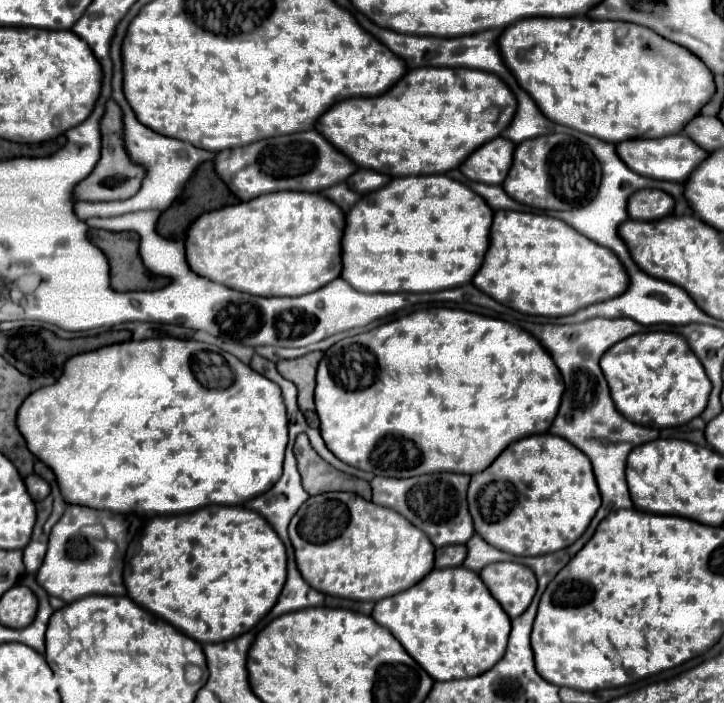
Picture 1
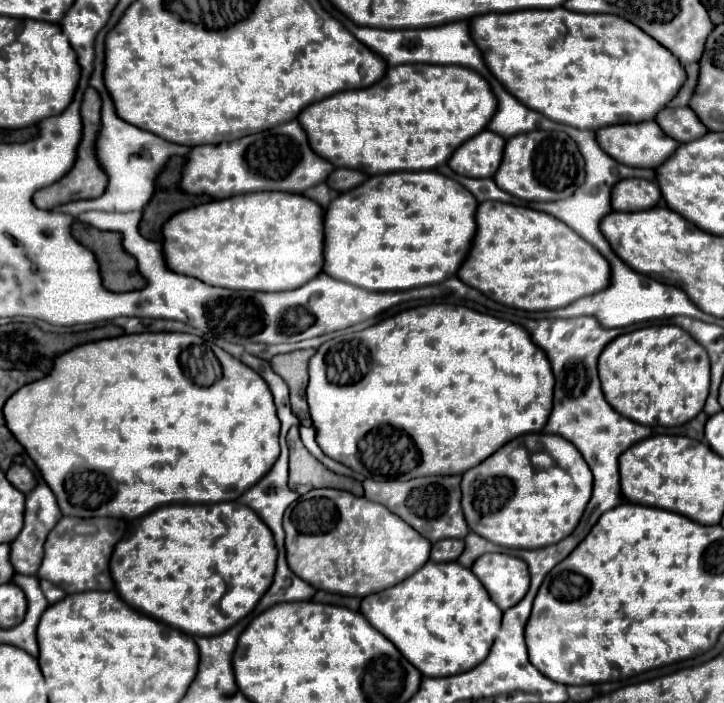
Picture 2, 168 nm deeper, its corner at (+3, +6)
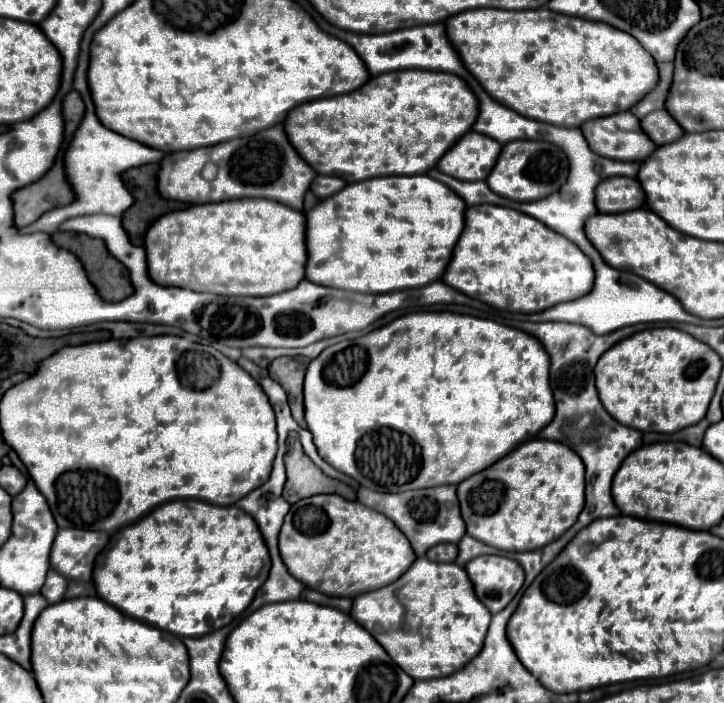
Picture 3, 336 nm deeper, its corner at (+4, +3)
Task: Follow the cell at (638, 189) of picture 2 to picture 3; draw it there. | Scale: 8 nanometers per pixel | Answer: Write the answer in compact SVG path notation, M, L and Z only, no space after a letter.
M611 177L601 181L597 187L597 211L599 213L619 213L631 211L645 205L645 193L637 179L631 177Z

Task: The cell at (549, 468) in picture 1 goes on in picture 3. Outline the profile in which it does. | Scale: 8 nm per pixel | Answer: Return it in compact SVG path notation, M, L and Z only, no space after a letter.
M537 437L459 483L457 495L471 537L503 551L533 551L575 525L585 505L585 467L567 445Z

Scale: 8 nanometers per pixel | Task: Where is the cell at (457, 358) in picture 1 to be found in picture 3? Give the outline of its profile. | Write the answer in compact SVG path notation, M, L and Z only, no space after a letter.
M451 311L409 313L363 337L351 341L347 339L339 341L327 347L319 357L315 357L309 363L305 375L305 421L307 429L313 433L313 443L319 455L337 471L357 479L363 487L381 493L399 493L407 489L423 489L423 487L437 487L451 483L457 485L463 479L475 475L475 471L483 471L483 467L489 467L491 463L495 463L495 459L507 455L519 443L537 437L539 431L547 423L551 423L553 415L555 415L555 403L549 385L549 359L547 353L543 351L543 345L535 337L519 329L489 319L477 319L471 315L461 315Z

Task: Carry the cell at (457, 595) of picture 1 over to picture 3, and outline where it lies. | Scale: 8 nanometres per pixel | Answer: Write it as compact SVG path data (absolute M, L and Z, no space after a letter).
M419 557L395 583L355 597L351 617L383 645L407 675L435 679L459 671L479 655L493 615L475 599L463 567Z

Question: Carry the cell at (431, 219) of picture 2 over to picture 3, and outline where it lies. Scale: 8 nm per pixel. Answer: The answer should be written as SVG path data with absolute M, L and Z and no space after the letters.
M375 177L359 183L349 183L343 191L321 199L307 217L307 271L305 277L313 283L339 287L347 291L399 291L419 289L443 277L451 261L455 243L463 231L463 215L467 205L447 185L427 177Z

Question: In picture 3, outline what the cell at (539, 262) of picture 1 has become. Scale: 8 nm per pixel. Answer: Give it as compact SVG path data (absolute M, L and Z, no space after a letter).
M479 205L465 211L465 229L455 245L453 259L443 273L443 281L449 287L475 297L495 309L513 313L535 313L545 311L555 303L565 303L567 299L587 295L587 291L591 291L595 283L593 271L595 269L591 267L591 261L587 259L587 255L583 255L583 251L579 251L579 247L575 247L575 243L563 239L563 235L551 231L537 219L531 219L531 215L499 205Z

